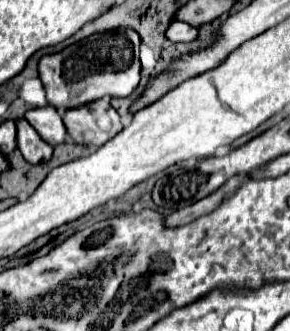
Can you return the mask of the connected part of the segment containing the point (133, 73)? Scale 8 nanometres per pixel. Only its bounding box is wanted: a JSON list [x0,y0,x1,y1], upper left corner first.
[39,29,141,115]

